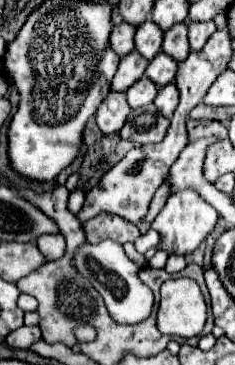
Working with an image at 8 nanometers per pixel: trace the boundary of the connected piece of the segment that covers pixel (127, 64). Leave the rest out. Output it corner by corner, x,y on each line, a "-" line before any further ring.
131,51
127,57
121,59
119,69
111,83
111,91
125,93
133,83
137,83
139,77
145,75
145,67
147,67
147,61
141,55
137,55
137,51

